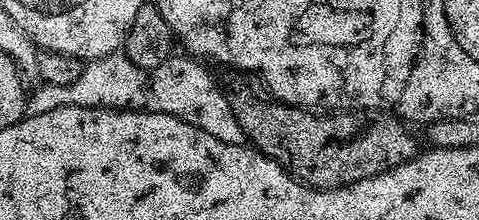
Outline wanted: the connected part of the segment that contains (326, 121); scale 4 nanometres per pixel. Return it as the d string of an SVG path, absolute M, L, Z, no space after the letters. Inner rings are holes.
M239 76L229 86L229 97L233 116L241 124L243 137L265 156L281 164L299 181L315 190L335 190L339 186L348 186L357 180L365 180L407 162L415 157L417 147L415 138L410 134L408 123L386 110L348 110L346 112L316 112L311 108L290 106L271 97L266 86L247 76Z

